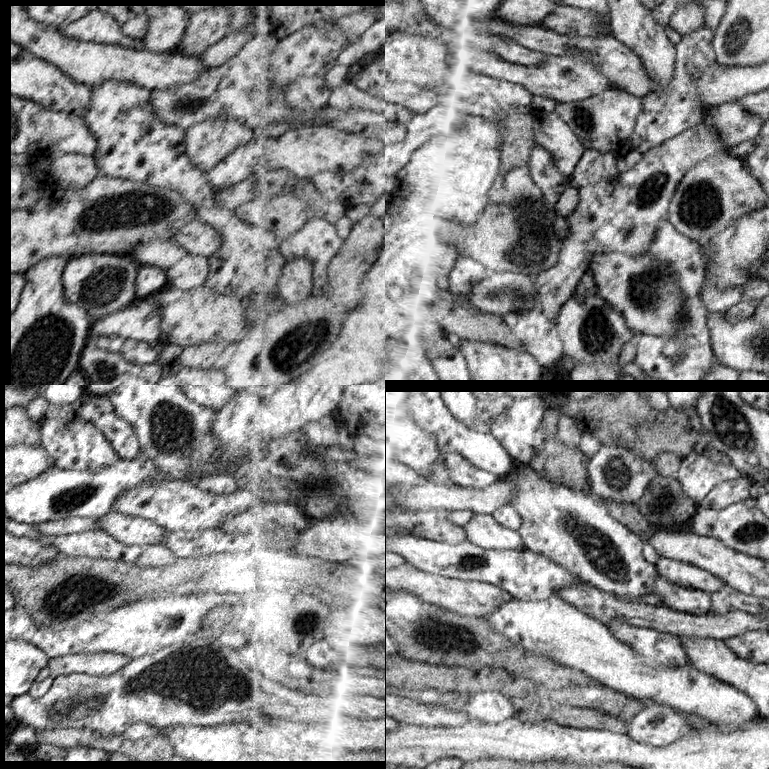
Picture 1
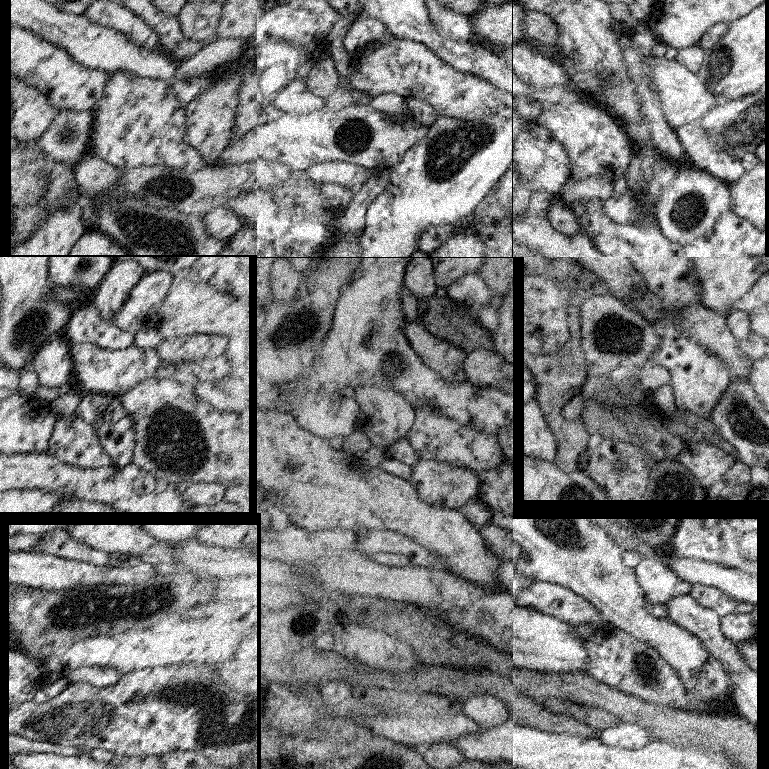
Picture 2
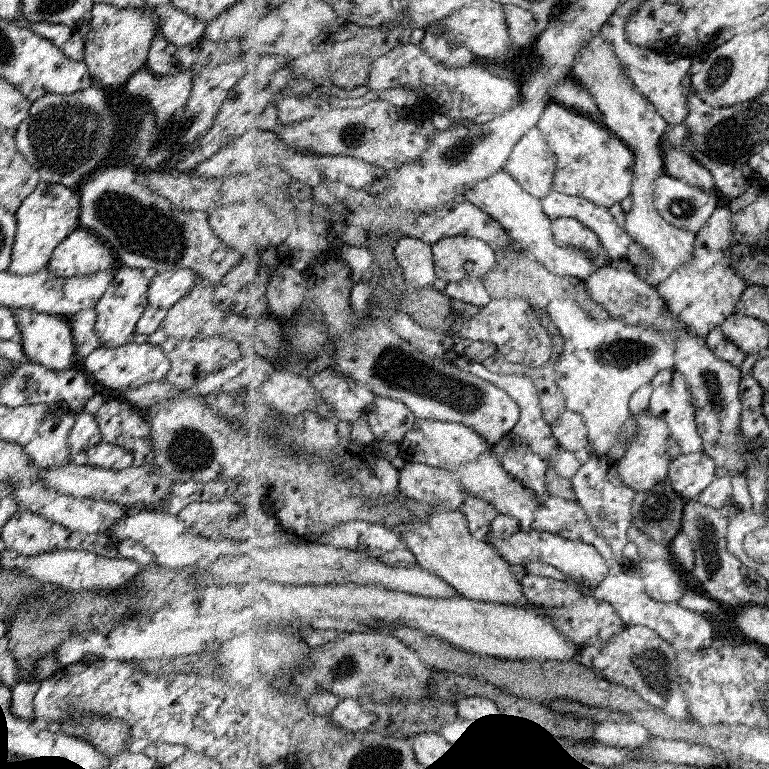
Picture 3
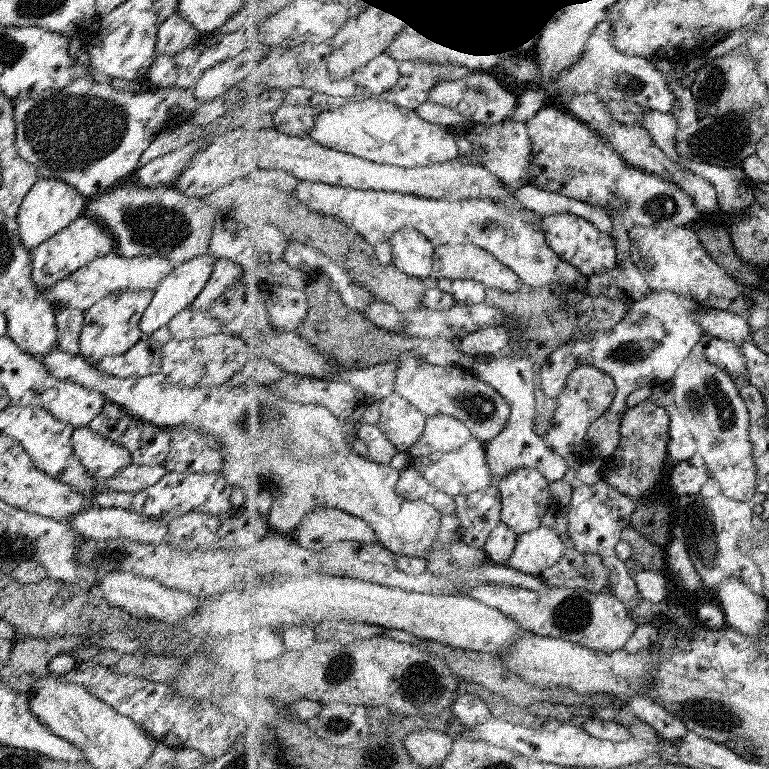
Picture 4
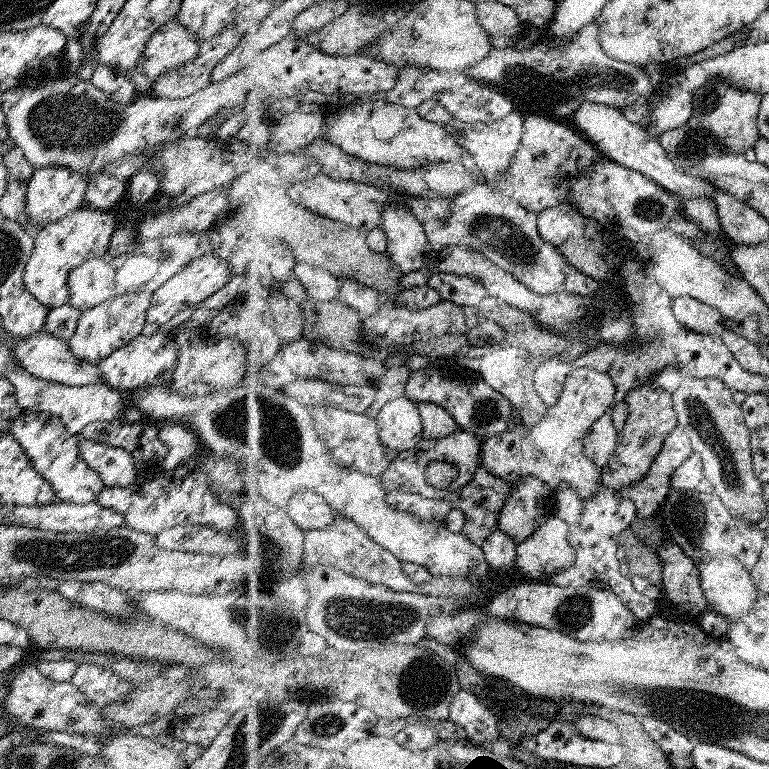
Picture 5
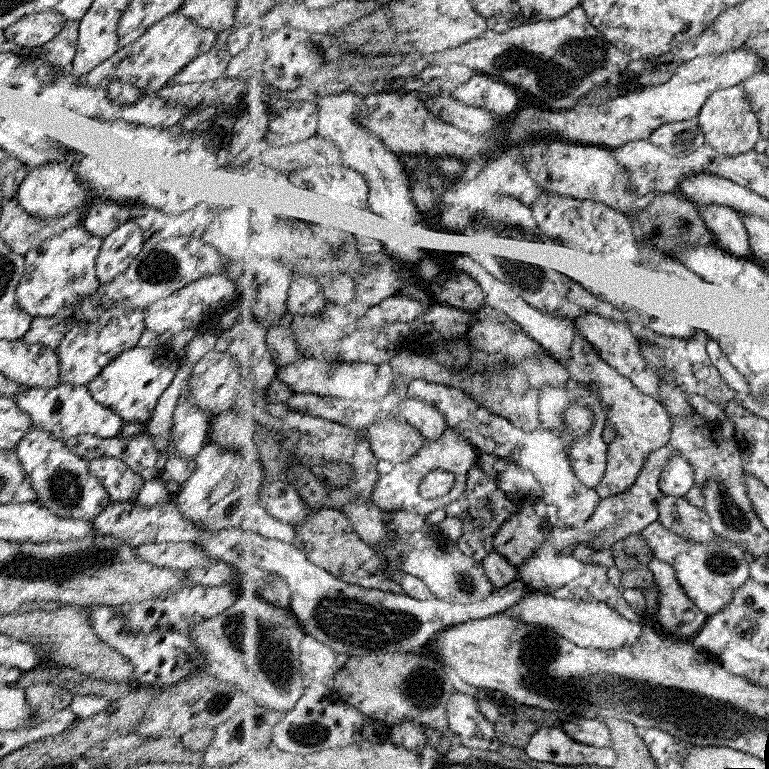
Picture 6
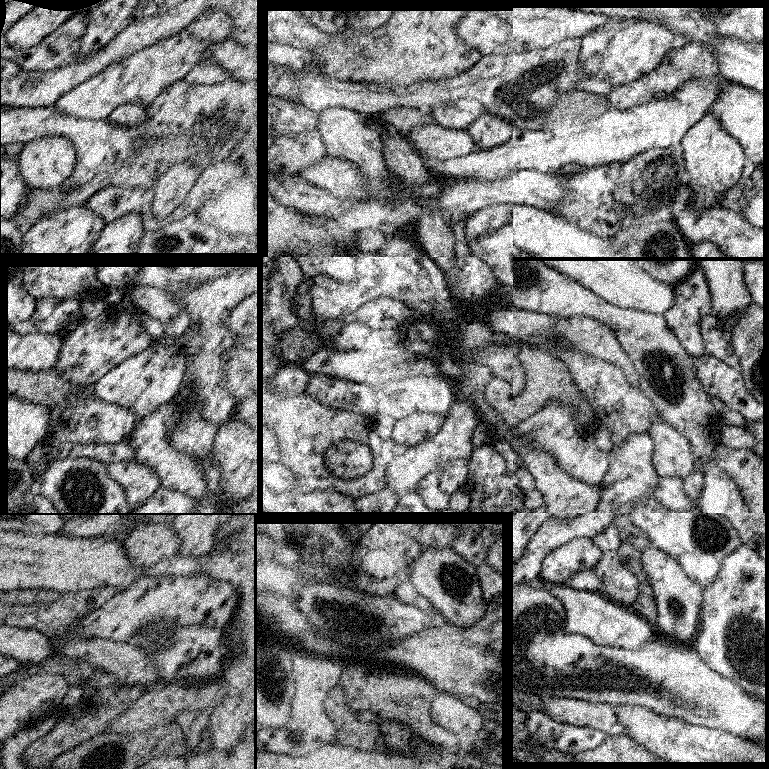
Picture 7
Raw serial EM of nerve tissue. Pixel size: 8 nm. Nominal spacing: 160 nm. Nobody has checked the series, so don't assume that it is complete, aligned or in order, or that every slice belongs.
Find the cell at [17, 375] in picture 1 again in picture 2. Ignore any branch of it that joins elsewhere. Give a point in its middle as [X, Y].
[29, 314]

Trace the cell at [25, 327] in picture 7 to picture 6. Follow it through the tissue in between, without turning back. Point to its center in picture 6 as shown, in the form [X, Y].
[49, 331]

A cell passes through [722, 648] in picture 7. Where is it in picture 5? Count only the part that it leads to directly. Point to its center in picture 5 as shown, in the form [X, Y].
[759, 639]

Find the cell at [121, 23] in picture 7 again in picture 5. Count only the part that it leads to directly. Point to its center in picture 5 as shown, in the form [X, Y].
[110, 4]

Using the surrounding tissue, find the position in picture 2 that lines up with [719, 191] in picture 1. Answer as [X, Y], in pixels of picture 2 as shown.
[713, 203]

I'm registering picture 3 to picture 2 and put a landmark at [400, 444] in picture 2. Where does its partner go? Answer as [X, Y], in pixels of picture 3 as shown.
[400, 443]

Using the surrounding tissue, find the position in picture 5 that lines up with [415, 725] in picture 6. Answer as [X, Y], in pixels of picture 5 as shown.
[417, 719]

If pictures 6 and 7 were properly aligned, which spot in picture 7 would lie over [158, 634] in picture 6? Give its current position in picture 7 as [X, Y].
[160, 623]

